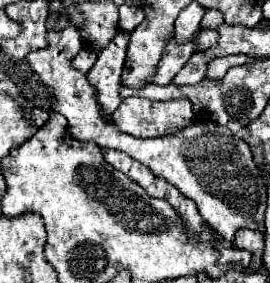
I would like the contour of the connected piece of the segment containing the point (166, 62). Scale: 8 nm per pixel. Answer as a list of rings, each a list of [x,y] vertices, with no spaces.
[[[194,37],[188,43],[184,43],[184,45],[178,45],[178,43],[174,43],[174,39],[170,39],[168,45],[166,45],[166,49],[164,49],[164,55],[162,55],[160,65],[158,65],[158,73],[152,79],[152,83],[156,83],[156,85],[168,85],[172,81],[172,77],[192,57],[192,53],[194,53]]]

